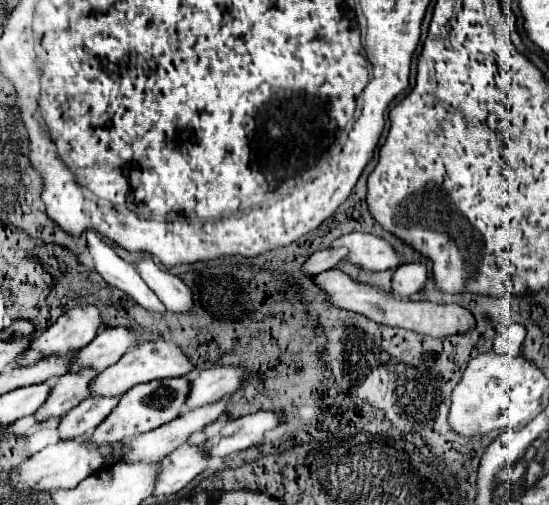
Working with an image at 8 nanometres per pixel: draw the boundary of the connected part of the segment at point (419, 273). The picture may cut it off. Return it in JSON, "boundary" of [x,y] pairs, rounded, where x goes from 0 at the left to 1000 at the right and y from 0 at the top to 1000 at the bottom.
{"boundary":[[[749,519],[749,523],[734,523],[719,535],[716,547],[716,566],[712,578],[723,590],[745,590],[749,582],[756,582],[760,574],[770,570],[770,562],[781,550],[781,531],[770,519]]]}

